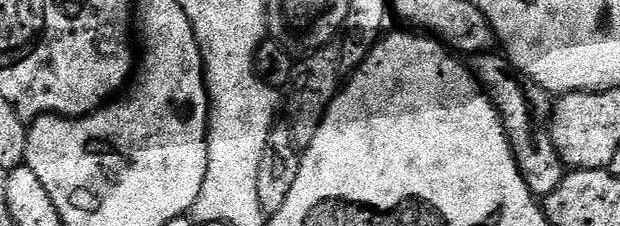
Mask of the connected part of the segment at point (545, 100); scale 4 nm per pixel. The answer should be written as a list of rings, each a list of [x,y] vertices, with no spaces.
[[[485,53],[471,60],[470,70],[476,82],[483,87],[488,100],[496,106],[496,112],[508,134],[516,165],[522,173],[522,181],[530,193],[543,197],[554,193],[562,185],[566,168],[554,149],[552,129],[550,126],[550,99],[539,87],[527,82],[523,75],[513,67],[512,62],[500,53]]]

